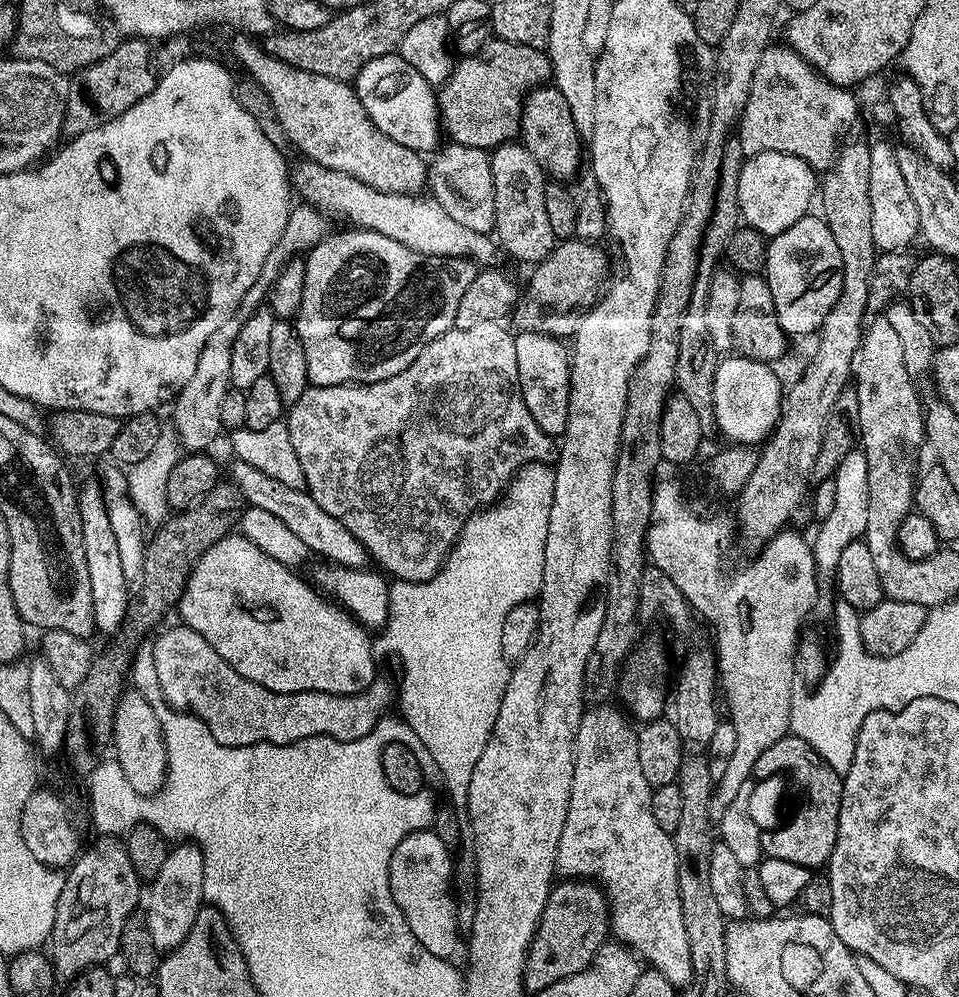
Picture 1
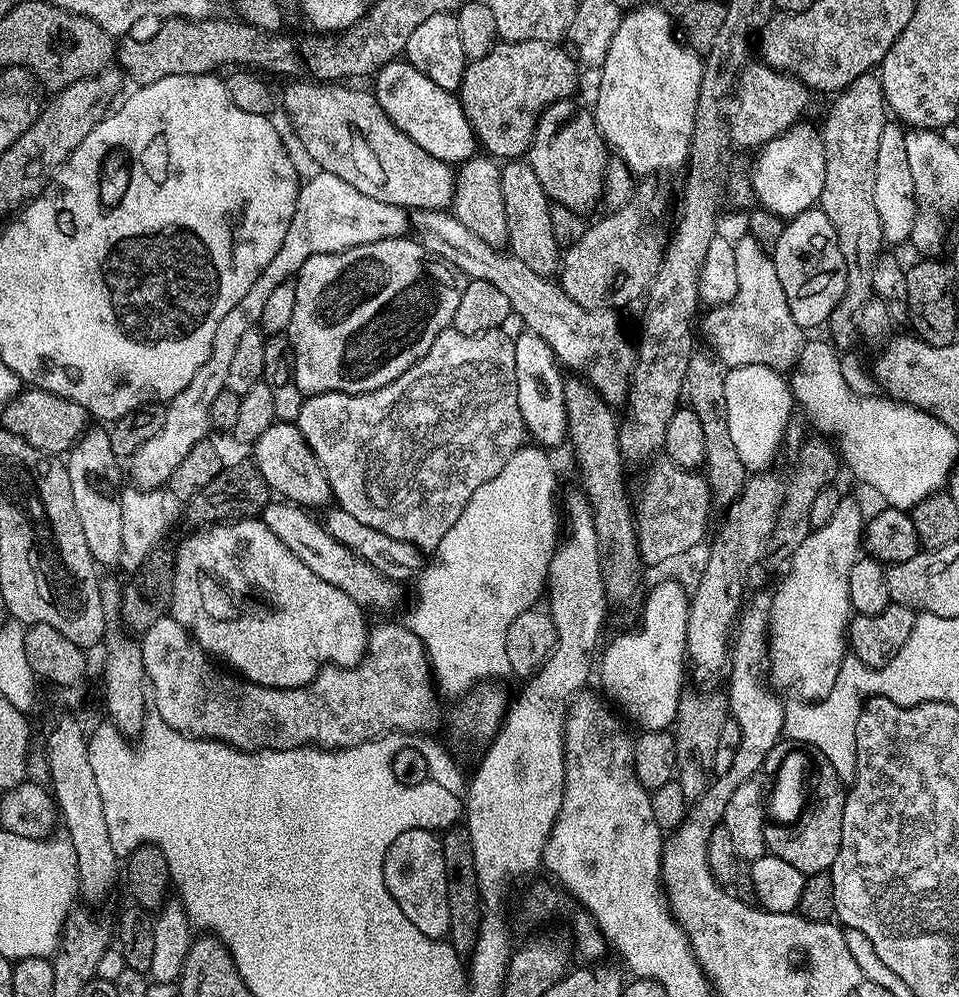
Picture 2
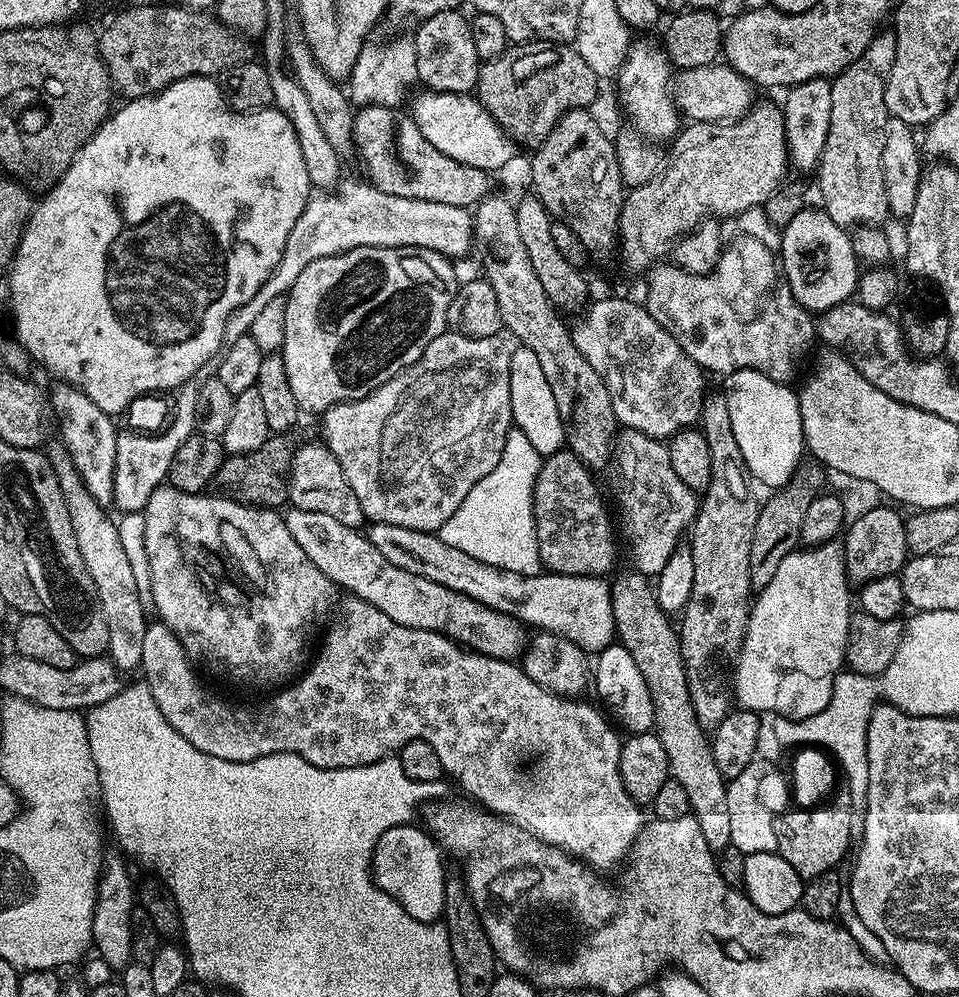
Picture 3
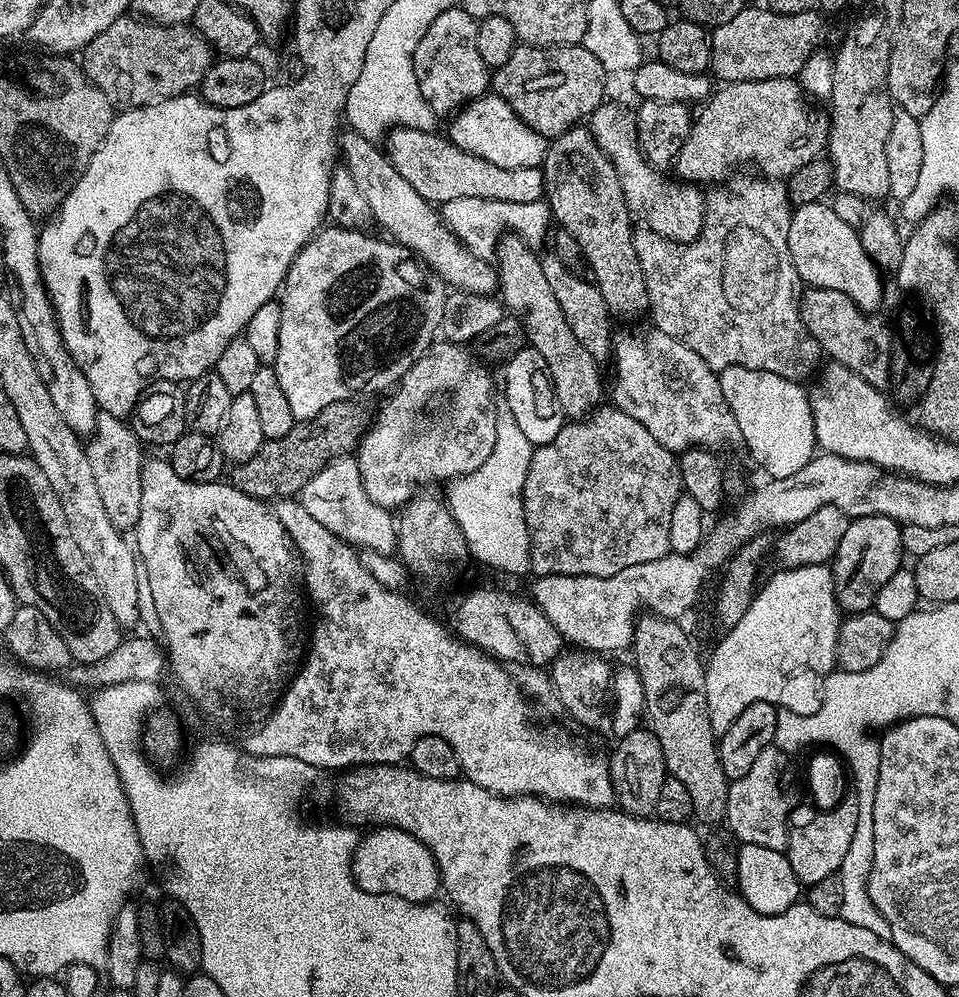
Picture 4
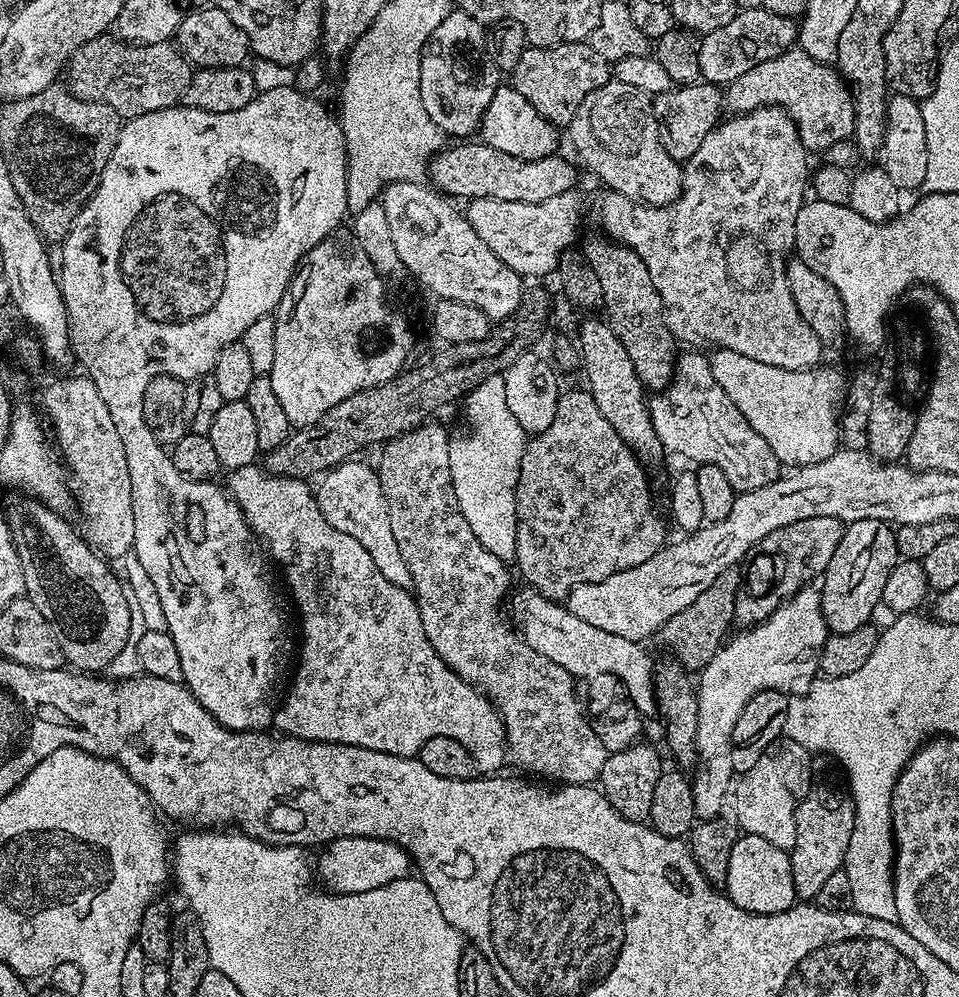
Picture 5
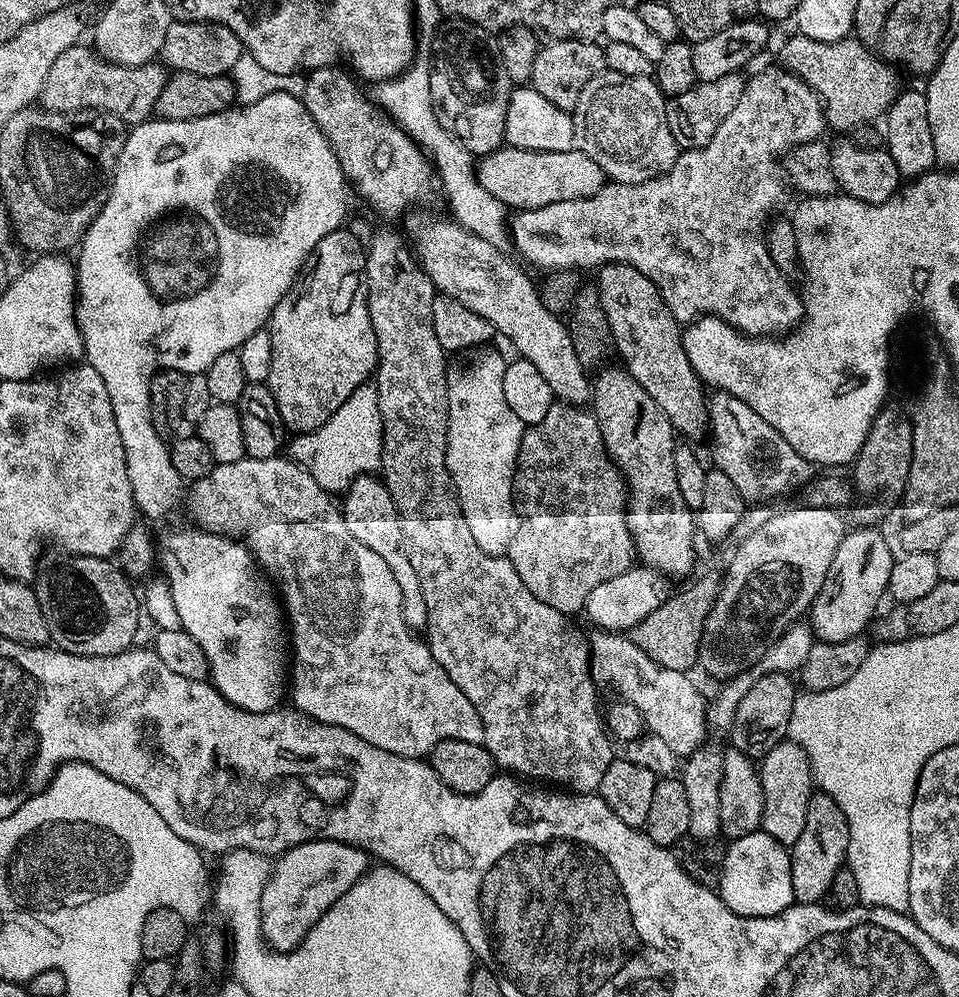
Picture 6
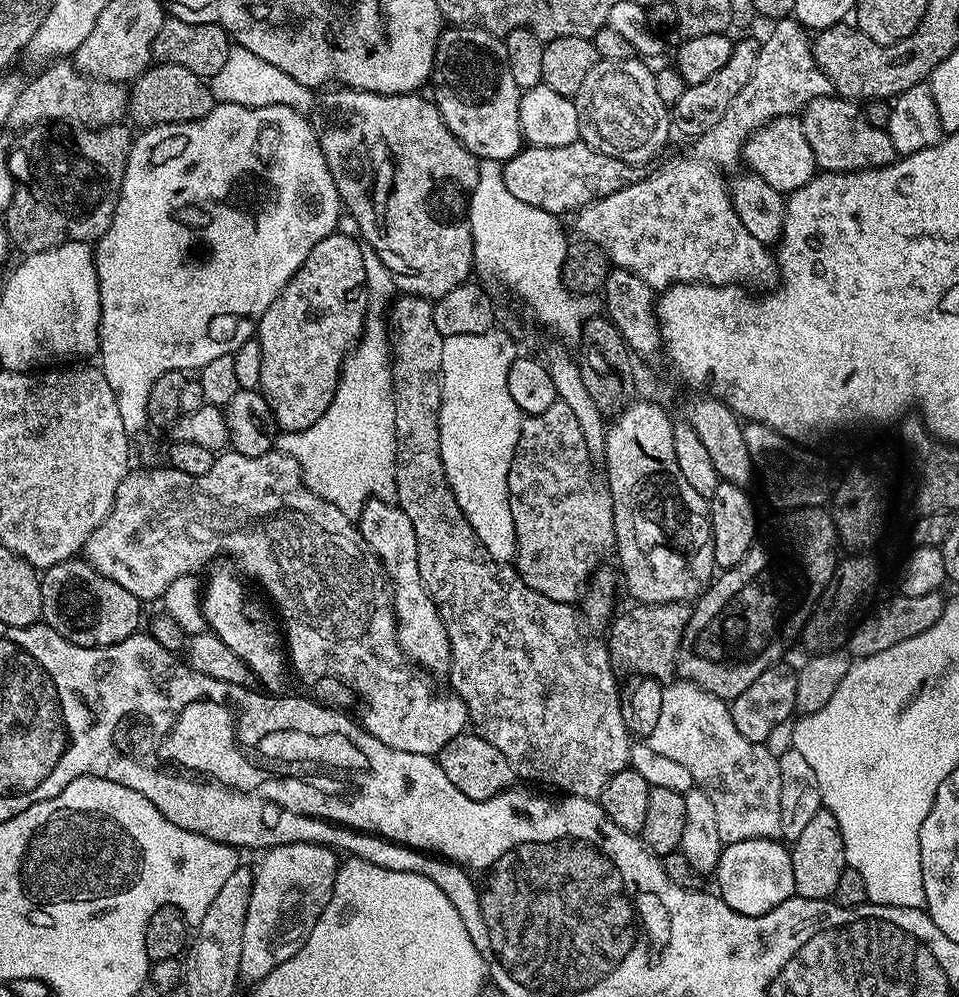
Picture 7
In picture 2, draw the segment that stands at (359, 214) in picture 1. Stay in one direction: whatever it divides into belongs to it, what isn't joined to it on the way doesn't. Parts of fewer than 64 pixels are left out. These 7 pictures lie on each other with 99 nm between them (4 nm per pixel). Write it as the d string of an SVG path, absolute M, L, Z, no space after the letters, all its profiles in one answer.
M416 210L411 213L410 224L415 239L427 252L439 256L457 273L465 272L468 280L481 280L490 282L490 286L498 286L510 301L513 313L517 317L520 315L523 327L543 338L565 369L577 368L580 371L577 373L586 377L608 405L623 405L627 401L628 381L636 354L620 329L620 320L616 317L619 315L615 311L578 306L555 279L534 274L534 270L530 270L530 266L518 257L490 246L490 242L482 242L482 238L478 238L474 230L462 226L460 219L451 211Z

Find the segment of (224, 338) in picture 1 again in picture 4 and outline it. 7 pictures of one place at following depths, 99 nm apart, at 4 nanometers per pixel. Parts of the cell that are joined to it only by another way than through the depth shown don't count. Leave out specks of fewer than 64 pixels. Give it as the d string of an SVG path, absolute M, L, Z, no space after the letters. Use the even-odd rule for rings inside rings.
M450 198L442 205L443 224L478 258L491 261L496 255L496 246L501 236L509 232L520 236L527 244L539 246L544 235L549 235L548 222L552 212L543 199L534 202L498 202L490 198ZM97 411L96 430L87 441L86 451L90 458L90 470L94 470L94 482L98 482L98 494L102 494L102 506L106 506L110 522L121 530L135 529L138 514L142 510L142 470L146 459L145 453L140 453L140 441L132 435L131 427L123 419L111 416L109 412Z

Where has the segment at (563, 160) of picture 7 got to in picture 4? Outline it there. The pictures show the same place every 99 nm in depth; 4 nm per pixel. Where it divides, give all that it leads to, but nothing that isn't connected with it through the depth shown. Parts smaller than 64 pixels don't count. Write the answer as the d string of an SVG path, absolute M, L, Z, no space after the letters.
M393 128L386 136L386 141L388 140L386 155L393 169L410 182L418 194L429 203L442 206L450 202L450 198L490 198L498 202L534 202L545 195L544 173L540 168L494 166L494 162L486 162L486 158L478 158L454 146L447 135L436 135L435 131L423 132L417 128Z

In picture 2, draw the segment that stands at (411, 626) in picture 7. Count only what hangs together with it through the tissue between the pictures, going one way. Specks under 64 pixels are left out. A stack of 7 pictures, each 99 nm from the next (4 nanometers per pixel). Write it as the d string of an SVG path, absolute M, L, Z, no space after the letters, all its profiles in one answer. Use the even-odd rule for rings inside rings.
M277 422L254 441L256 457L254 463L268 483L273 493L281 492L285 501L301 506L306 510L323 509L332 500L330 482L318 462L318 458L309 450L302 438L300 429L292 422ZM325 503L325 504L324 504ZM324 504L324 505L323 505Z

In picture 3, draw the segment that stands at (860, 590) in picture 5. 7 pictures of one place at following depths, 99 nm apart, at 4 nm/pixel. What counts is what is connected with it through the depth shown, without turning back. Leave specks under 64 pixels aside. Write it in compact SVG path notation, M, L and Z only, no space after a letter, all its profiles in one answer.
M872 508L869 512L862 513L853 524L851 521L847 525L842 536L842 547L848 578L853 585L863 586L874 578L899 573L908 563L910 553L906 546L905 517L899 516L895 512L897 509L892 508Z

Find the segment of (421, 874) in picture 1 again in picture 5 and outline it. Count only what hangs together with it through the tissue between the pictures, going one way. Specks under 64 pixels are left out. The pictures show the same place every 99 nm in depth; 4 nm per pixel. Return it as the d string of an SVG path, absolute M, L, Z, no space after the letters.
M338 838L321 852L324 853L314 860L315 875L327 891L337 892L339 896L366 894L366 890L378 890L378 886L405 879L409 875L408 868L413 867L408 852L402 850L402 846L382 838Z

